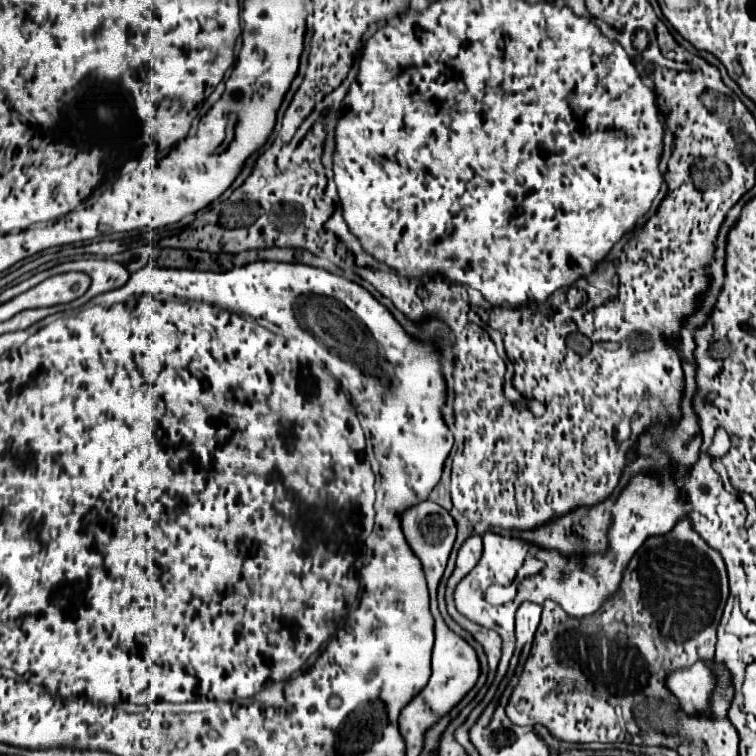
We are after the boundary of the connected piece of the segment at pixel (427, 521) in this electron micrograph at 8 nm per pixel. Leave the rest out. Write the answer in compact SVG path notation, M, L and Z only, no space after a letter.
M424 500L416 506L410 506L404 514L402 514L402 530L404 536L412 548L412 552L420 558L424 574L426 574L426 582L428 582L428 590L436 590L438 582L444 574L452 544L456 540L456 524L452 520L452 516L438 504Z

